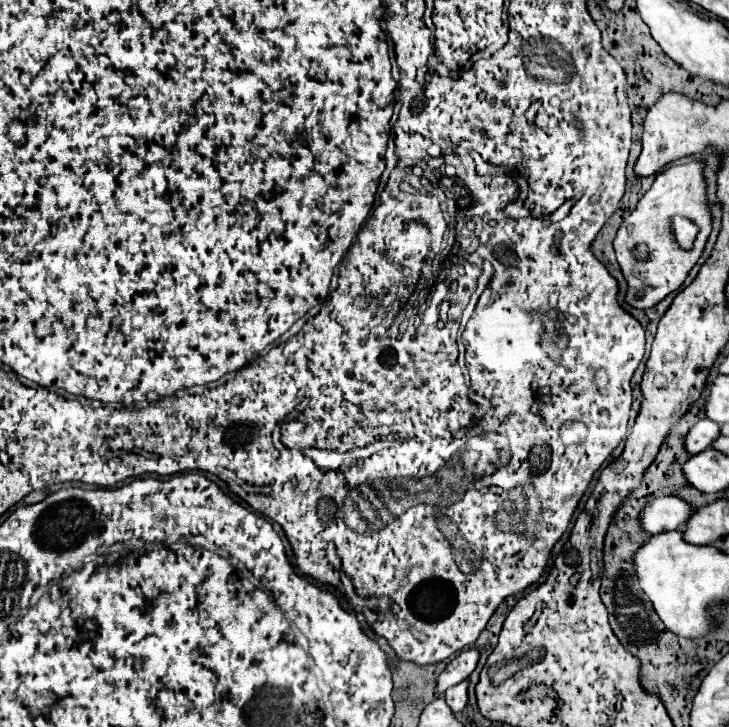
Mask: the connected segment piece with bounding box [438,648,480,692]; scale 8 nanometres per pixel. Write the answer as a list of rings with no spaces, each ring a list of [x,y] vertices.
[[[470,648],[470,650],[460,652],[460,654],[446,666],[446,670],[438,676],[438,692],[444,692],[444,690],[448,690],[450,686],[466,680],[466,678],[474,672],[474,668],[476,668],[476,664],[478,664],[478,658],[480,658],[480,650],[476,650],[476,648]]]

